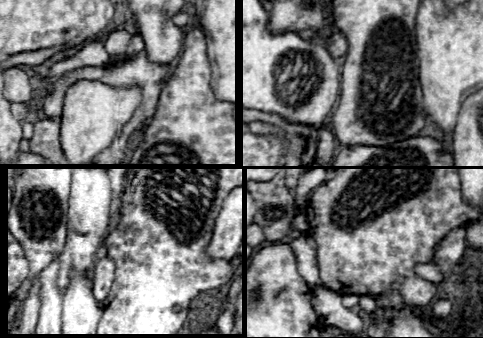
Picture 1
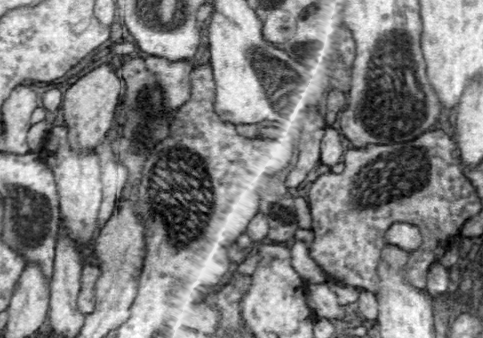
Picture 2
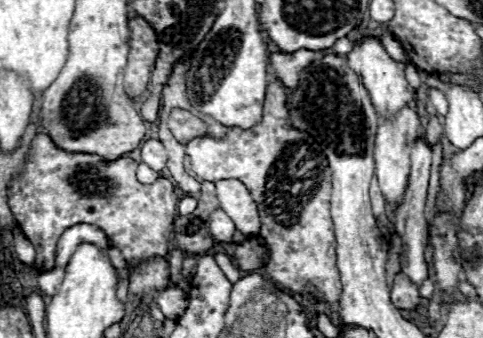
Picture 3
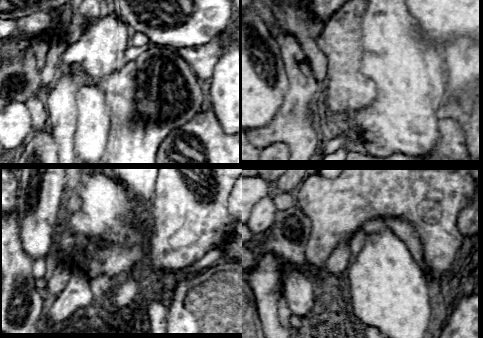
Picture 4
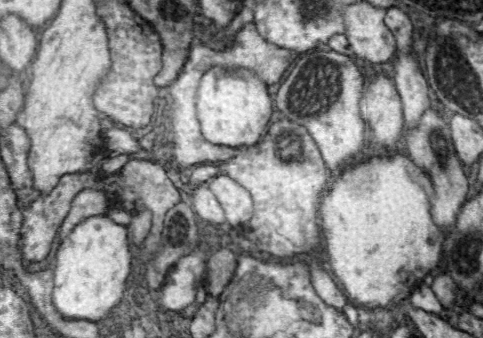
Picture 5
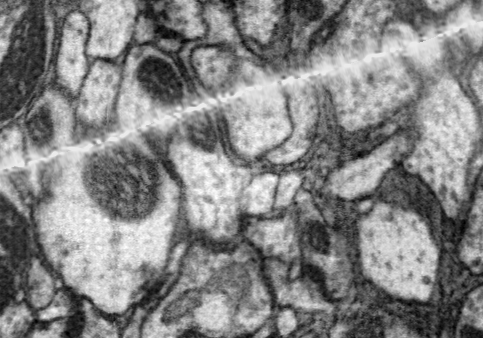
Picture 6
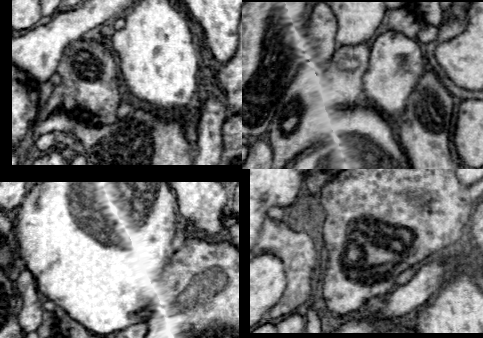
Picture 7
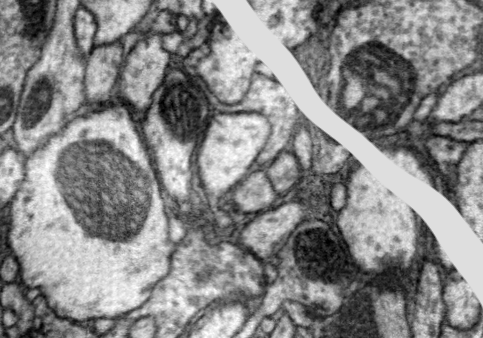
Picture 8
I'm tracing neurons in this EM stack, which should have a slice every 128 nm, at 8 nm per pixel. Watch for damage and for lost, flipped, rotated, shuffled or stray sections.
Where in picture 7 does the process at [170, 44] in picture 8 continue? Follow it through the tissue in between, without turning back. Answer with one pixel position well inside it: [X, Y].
[401, 21]

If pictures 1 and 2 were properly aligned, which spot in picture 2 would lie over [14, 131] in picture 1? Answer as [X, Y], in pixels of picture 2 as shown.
[18, 143]

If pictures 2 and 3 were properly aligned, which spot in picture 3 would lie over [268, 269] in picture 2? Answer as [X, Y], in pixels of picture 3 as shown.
[217, 275]

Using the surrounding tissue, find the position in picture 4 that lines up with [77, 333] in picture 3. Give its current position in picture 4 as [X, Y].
[399, 333]

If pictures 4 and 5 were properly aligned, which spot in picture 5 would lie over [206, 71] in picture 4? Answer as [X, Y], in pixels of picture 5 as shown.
[273, 77]

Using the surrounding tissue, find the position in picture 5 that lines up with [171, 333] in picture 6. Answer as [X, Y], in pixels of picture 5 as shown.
[318, 335]

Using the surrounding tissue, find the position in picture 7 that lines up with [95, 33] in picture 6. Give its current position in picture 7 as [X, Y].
[341, 26]

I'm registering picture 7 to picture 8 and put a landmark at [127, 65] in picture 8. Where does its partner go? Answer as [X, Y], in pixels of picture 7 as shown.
[374, 54]

